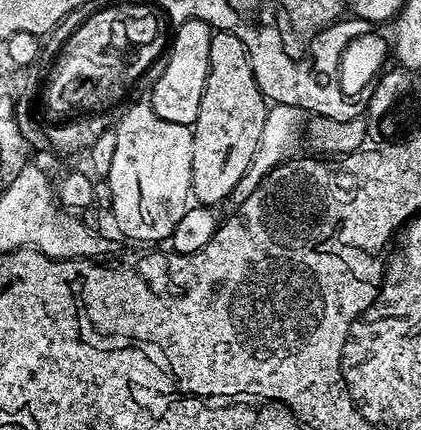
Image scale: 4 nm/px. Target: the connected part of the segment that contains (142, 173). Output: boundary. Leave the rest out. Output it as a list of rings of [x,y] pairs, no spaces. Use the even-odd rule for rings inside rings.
[[[147,101],[134,103],[114,129],[114,160],[106,167],[106,179],[119,233],[136,242],[164,242],[190,207],[192,130],[162,120]]]

